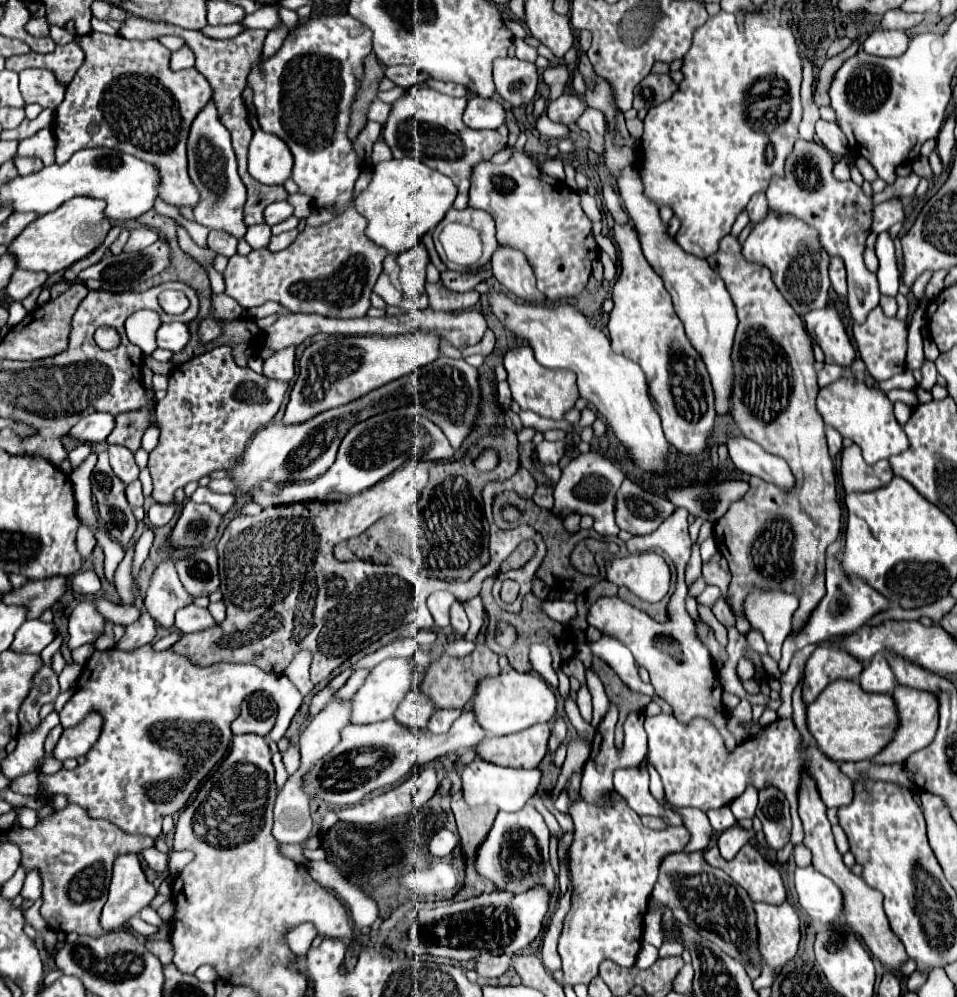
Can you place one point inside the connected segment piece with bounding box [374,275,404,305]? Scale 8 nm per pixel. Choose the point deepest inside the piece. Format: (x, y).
(392, 296)

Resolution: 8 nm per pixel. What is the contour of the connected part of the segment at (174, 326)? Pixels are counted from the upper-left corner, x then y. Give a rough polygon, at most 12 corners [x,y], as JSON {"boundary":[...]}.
{"boundary":[[162,323],[158,347],[174,353],[190,341],[186,323]]}

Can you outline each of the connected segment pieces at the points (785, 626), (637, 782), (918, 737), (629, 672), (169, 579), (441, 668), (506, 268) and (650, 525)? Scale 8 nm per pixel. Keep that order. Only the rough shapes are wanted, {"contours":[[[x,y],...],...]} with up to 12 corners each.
{"contours":[[[752,589],[744,615],[778,661],[798,599]],[[644,763],[614,773],[614,789],[638,815],[660,815],[672,827],[676,813],[662,809],[648,789]],[[900,685],[900,729],[872,759],[904,763],[938,729],[932,693]],[[604,635],[590,645],[632,689],[652,693],[628,647]],[[171,553],[144,597],[160,627],[172,627],[192,595],[180,585]],[[498,655],[440,657],[418,691],[436,709],[462,709],[478,681],[498,673]],[[498,247],[492,275],[518,299],[546,303],[522,251]],[[634,481],[616,491],[616,523],[652,533],[676,507]]]}

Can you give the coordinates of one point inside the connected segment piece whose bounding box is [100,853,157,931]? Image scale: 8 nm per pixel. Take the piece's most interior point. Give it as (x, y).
(129, 894)

